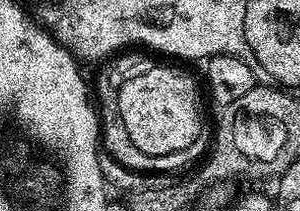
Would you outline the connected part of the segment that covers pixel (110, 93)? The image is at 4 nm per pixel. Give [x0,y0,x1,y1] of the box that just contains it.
[95,51,206,174]

